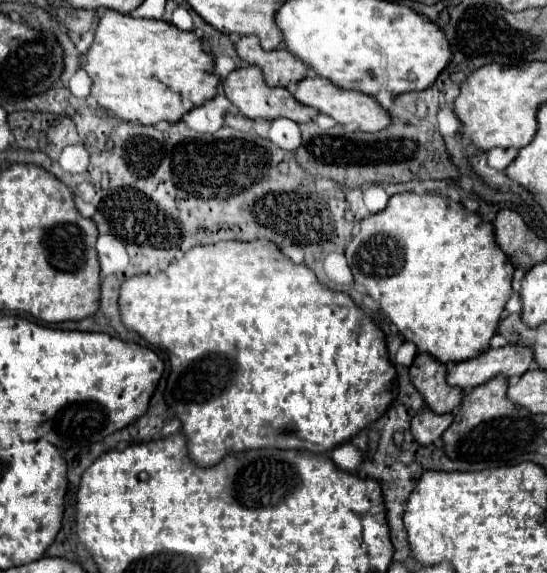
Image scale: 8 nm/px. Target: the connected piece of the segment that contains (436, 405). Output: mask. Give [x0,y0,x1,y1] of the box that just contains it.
[409,353,463,413]

